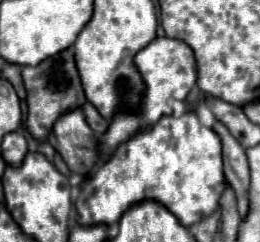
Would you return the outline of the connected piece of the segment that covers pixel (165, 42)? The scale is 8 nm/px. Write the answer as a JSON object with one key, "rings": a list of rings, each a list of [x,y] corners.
{"rings":[[[156,38],[152,40],[144,50],[140,50],[134,58],[138,70],[142,72],[142,78],[146,80],[146,96],[142,100],[140,112],[138,114],[122,114],[118,112],[106,134],[98,136],[100,142],[100,150],[104,152],[104,146],[108,144],[110,148],[116,148],[120,142],[128,140],[140,126],[150,126],[154,122],[158,122],[162,116],[172,112],[172,102],[174,100],[184,100],[188,96],[188,92],[192,90],[192,86],[196,84],[196,58],[194,52],[188,44],[174,40],[174,38]]]}

